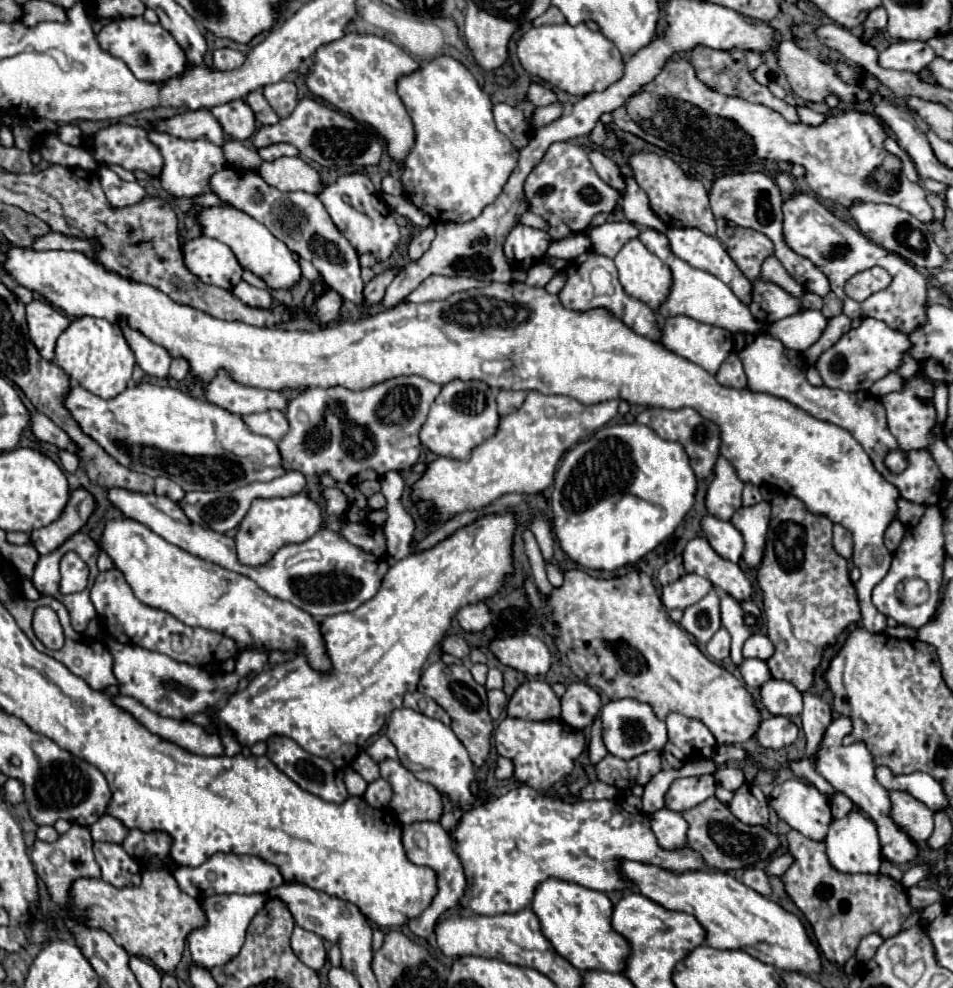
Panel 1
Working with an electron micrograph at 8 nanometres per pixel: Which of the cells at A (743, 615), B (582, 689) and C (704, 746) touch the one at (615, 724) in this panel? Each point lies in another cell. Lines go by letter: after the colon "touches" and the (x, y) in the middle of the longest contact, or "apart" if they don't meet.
A: apart
B: touches (601, 708)
C: touches (666, 730)

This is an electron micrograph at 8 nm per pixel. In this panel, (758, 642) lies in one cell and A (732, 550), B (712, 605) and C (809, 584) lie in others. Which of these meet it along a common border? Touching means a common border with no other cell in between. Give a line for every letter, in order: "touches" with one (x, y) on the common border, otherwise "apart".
A: apart
B: apart
C: touches (772, 644)

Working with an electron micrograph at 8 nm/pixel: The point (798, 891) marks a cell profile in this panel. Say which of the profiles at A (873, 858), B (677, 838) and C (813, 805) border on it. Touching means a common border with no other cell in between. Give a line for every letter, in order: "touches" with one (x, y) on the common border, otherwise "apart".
A: touches (842, 871)
B: apart
C: touches (807, 836)

